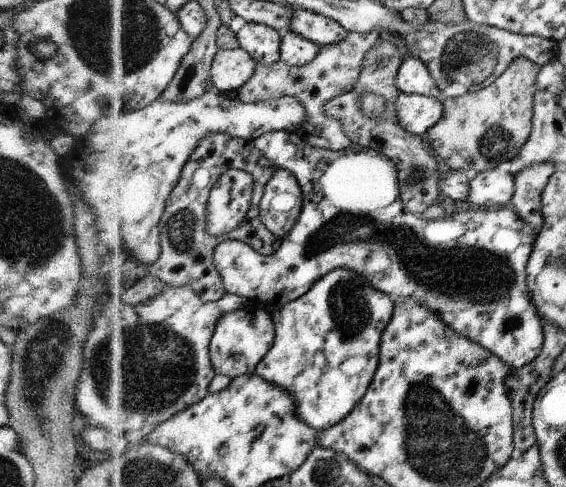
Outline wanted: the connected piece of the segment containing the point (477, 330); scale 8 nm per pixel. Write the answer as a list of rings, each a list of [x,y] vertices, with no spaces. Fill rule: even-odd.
[[[272,131],[267,135],[261,136],[258,140],[249,141],[245,138],[232,136],[230,133],[220,133],[218,135],[209,136],[200,143],[199,150],[192,155],[191,162],[187,164],[184,169],[183,177],[180,179],[175,191],[170,195],[168,201],[167,211],[164,214],[162,222],[161,243],[163,244],[163,253],[161,258],[158,259],[150,268],[146,270],[154,273],[160,280],[166,282],[166,286],[179,287],[189,286],[196,289],[200,296],[207,301],[217,301],[227,293],[233,295],[240,295],[249,298],[253,302],[265,303],[273,305],[275,308],[286,306],[288,303],[294,302],[308,294],[319,280],[336,268],[347,268],[358,271],[372,286],[380,291],[388,293],[394,302],[402,301],[407,296],[416,297],[421,303],[428,305],[437,315],[456,332],[468,337],[470,340],[480,343],[485,349],[491,353],[499,356],[512,370],[516,370],[530,364],[532,360],[536,359],[540,351],[543,350],[545,340],[544,326],[540,321],[539,314],[535,302],[531,299],[527,287],[527,272],[526,267],[536,240],[535,228],[525,221],[520,212],[516,212],[513,208],[498,208],[498,210],[477,210],[469,212],[456,212],[451,216],[439,218],[433,221],[426,221],[418,215],[413,215],[410,211],[406,210],[404,203],[400,200],[399,184],[397,181],[398,173],[397,166],[385,154],[382,154],[376,149],[366,148],[361,145],[356,145],[351,149],[342,149],[335,151],[334,149],[325,149],[313,145],[308,139],[305,139],[300,132]],[[230,169],[242,169],[251,172],[256,179],[257,186],[255,187],[255,200],[251,208],[249,218],[236,229],[233,233],[223,237],[213,237],[207,229],[208,224],[208,205],[210,204],[212,189],[215,188],[216,183],[221,179],[221,176],[228,172]],[[286,169],[293,172],[300,181],[303,191],[305,192],[305,207],[303,215],[300,217],[299,223],[295,226],[295,230],[291,232],[290,236],[285,239],[275,235],[263,221],[261,213],[261,204],[265,197],[266,187],[268,183],[274,178],[274,175],[280,170]]]

